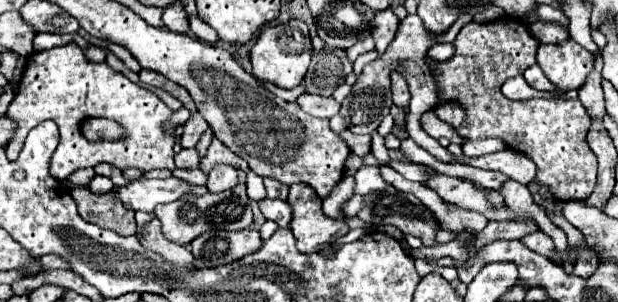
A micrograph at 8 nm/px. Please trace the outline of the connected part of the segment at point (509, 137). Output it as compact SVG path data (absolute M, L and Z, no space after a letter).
M500 18L500 20L488 22L488 24L470 22L458 32L454 46L456 46L454 58L450 58L446 62L432 62L430 58L426 58L426 60L434 70L434 76L436 76L438 88L440 88L440 98L450 100L450 102L460 102L466 108L466 120L464 120L462 128L458 128L458 134L462 138L470 138L470 140L480 140L484 136L500 138L510 148L524 152L530 160L534 160L534 164L538 168L536 180L550 186L552 194L560 202L588 198L597 183L598 162L586 142L586 132L591 126L591 119L583 105L578 100L542 100L542 98L514 102L514 100L504 98L500 92L500 86L507 79L523 74L536 62L540 42L530 34L528 26L522 20L514 20L514 18Z

